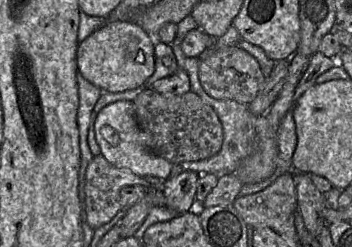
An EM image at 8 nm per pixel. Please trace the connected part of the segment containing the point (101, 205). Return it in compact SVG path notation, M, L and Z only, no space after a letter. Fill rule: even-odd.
M101 154L93 156L86 169L84 185L86 220L93 230L108 223L121 209L124 209L120 204L120 190L131 185L143 186L145 188L143 198L146 196L151 198L152 206L165 206L162 185L151 185L128 169L114 167Z

